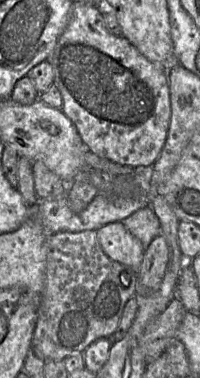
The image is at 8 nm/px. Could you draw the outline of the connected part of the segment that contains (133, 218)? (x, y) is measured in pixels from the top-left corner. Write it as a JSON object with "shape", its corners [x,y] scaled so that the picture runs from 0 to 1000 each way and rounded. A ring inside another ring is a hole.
{"shape":[[[750,476],[745,537],[610,585],[645,614],[700,635],[725,659],[805,616],[800,585],[750,540],[760,519],[765,492]]]}

